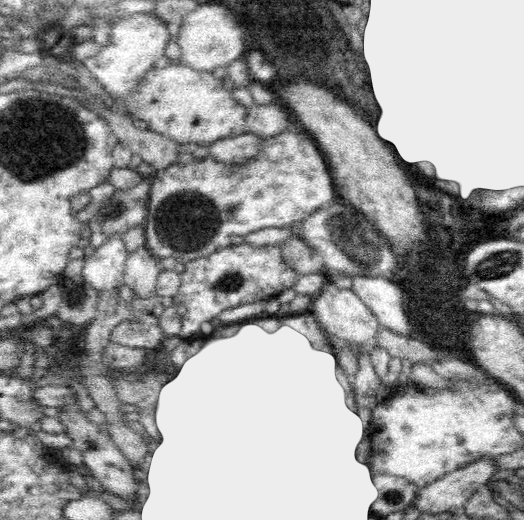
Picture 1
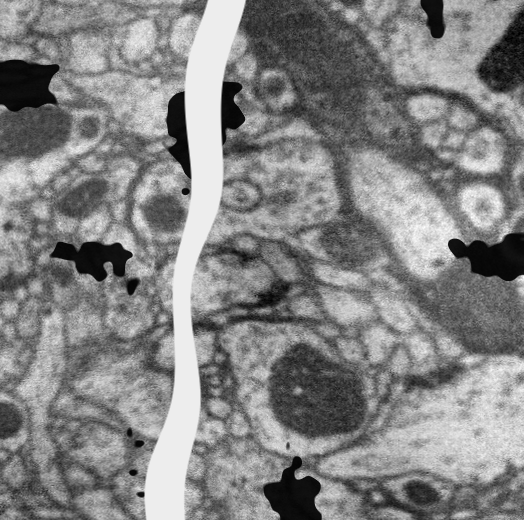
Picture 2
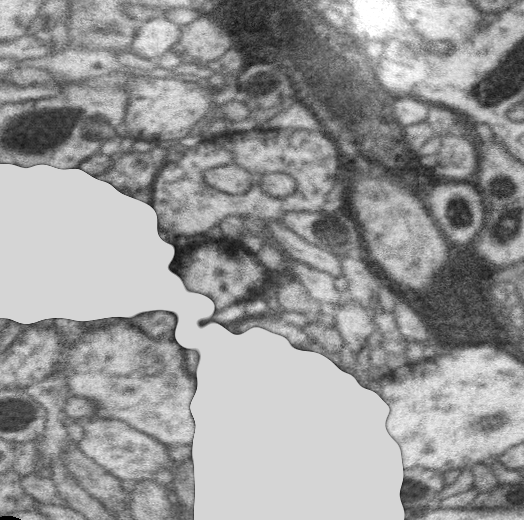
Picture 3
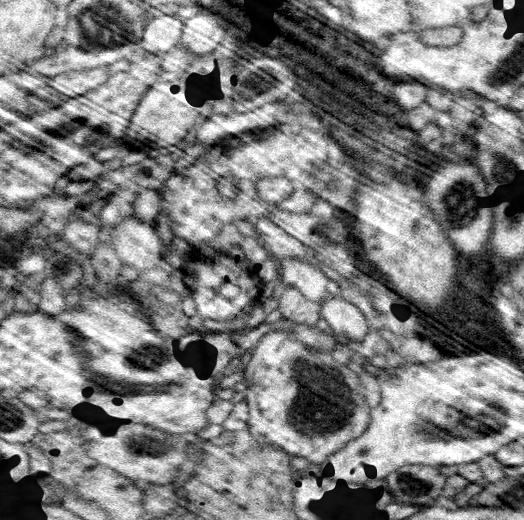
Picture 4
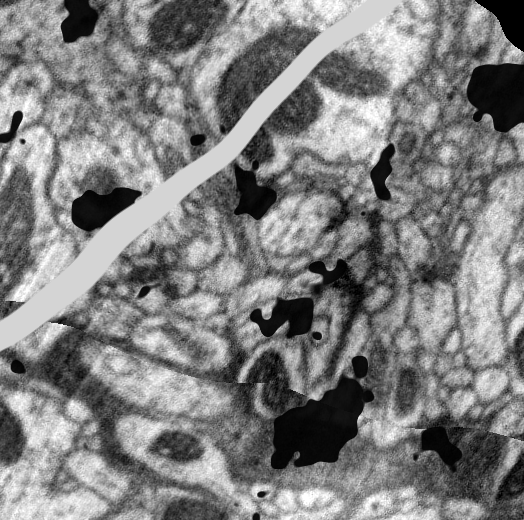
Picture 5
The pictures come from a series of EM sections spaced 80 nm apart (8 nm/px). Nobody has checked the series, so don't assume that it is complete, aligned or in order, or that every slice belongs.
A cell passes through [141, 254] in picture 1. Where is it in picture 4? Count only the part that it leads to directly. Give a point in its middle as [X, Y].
[137, 244]

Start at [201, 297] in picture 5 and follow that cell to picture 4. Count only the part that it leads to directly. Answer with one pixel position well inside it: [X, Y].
[345, 319]

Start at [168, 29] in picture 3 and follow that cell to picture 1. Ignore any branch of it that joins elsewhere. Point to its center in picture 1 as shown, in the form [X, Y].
[139, 41]

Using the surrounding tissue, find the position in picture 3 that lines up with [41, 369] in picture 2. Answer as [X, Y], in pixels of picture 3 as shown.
[58, 366]

